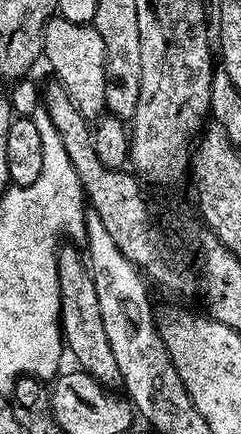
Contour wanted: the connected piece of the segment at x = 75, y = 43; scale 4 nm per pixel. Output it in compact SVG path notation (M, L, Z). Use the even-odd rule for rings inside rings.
M53 17L44 27L43 58L48 58L52 66L55 82L60 83L70 97L70 101L89 121L96 121L105 114L108 106L106 99L106 45L102 36L94 26L82 23L76 24L61 17Z

